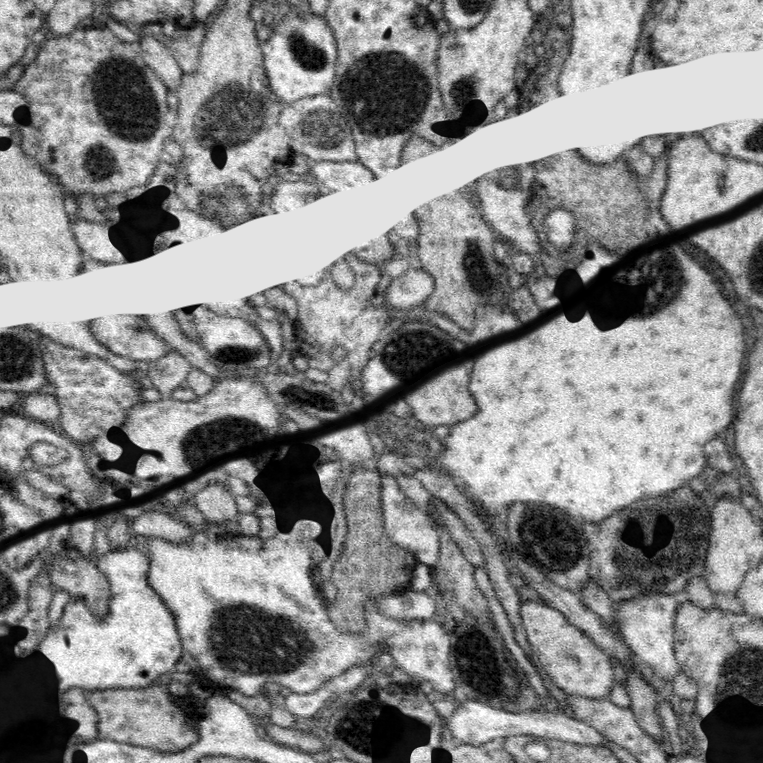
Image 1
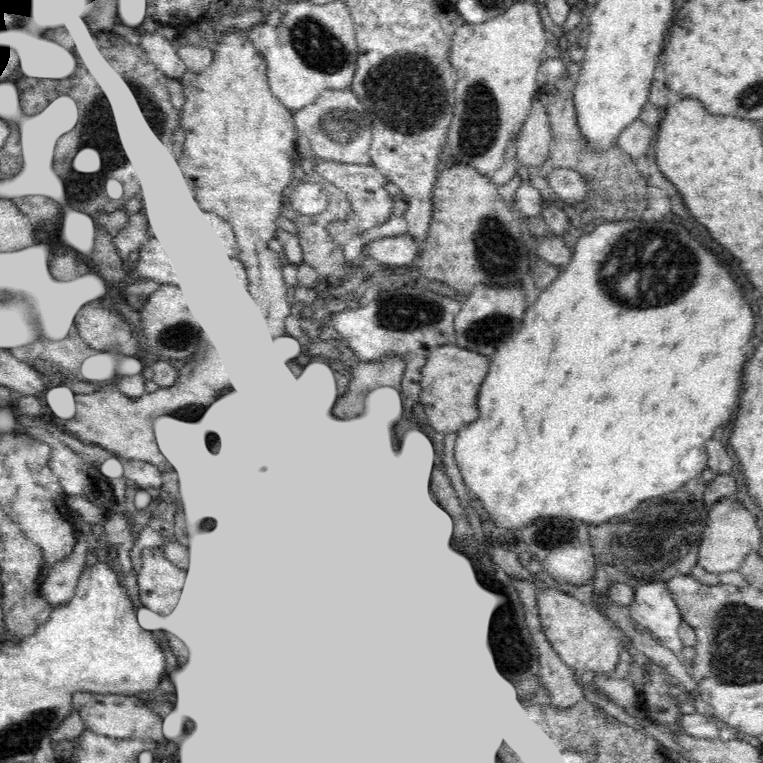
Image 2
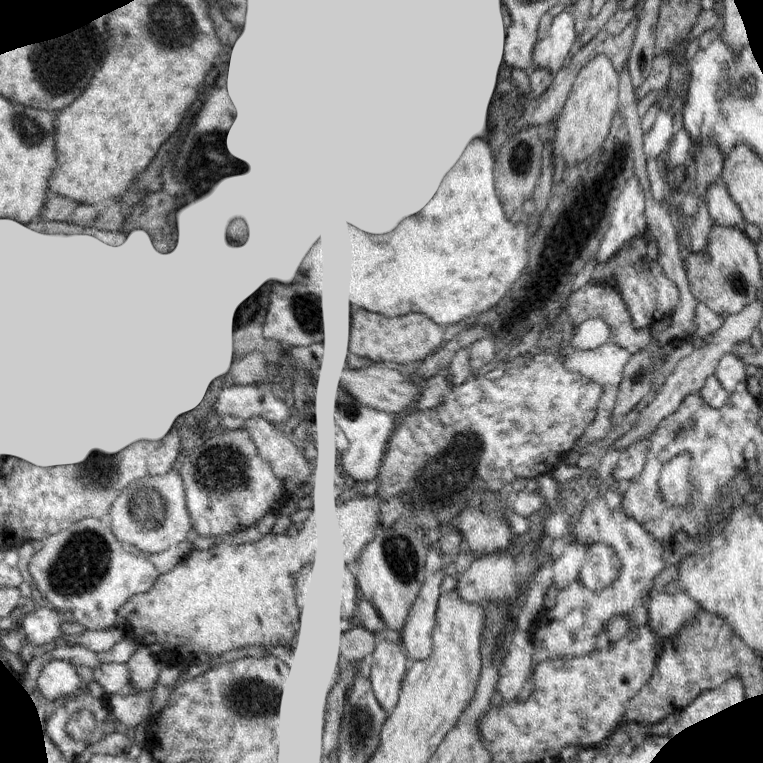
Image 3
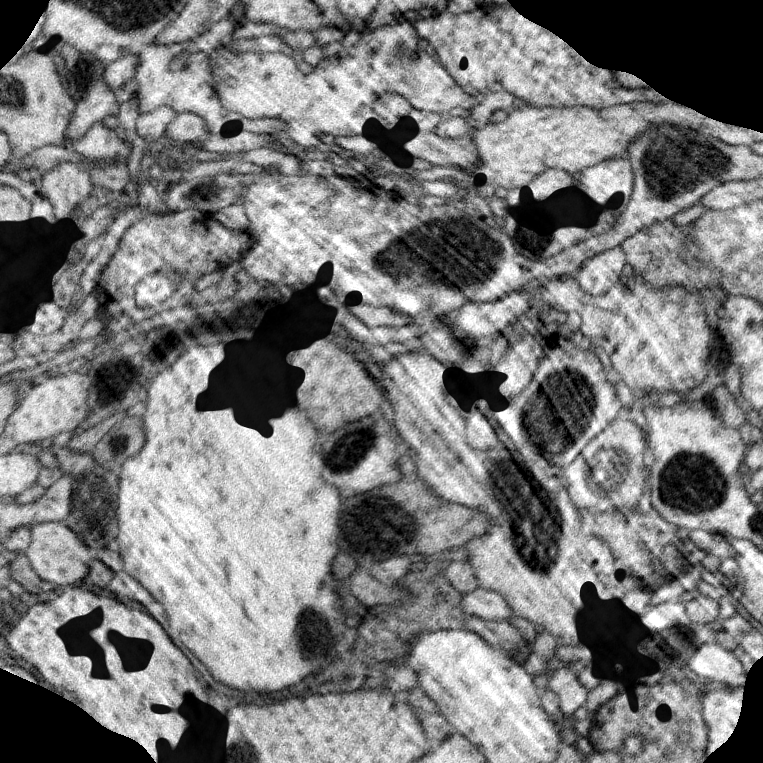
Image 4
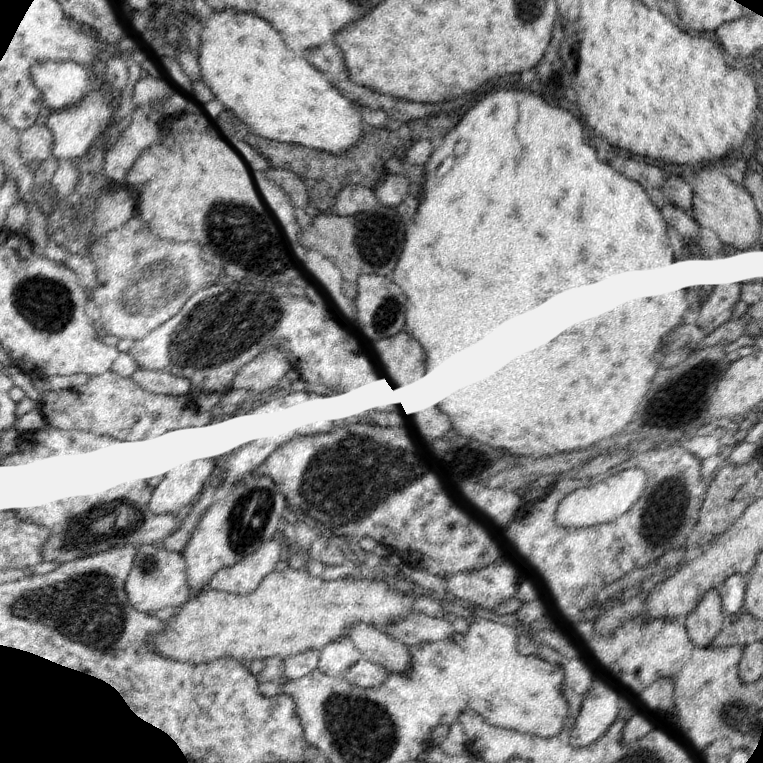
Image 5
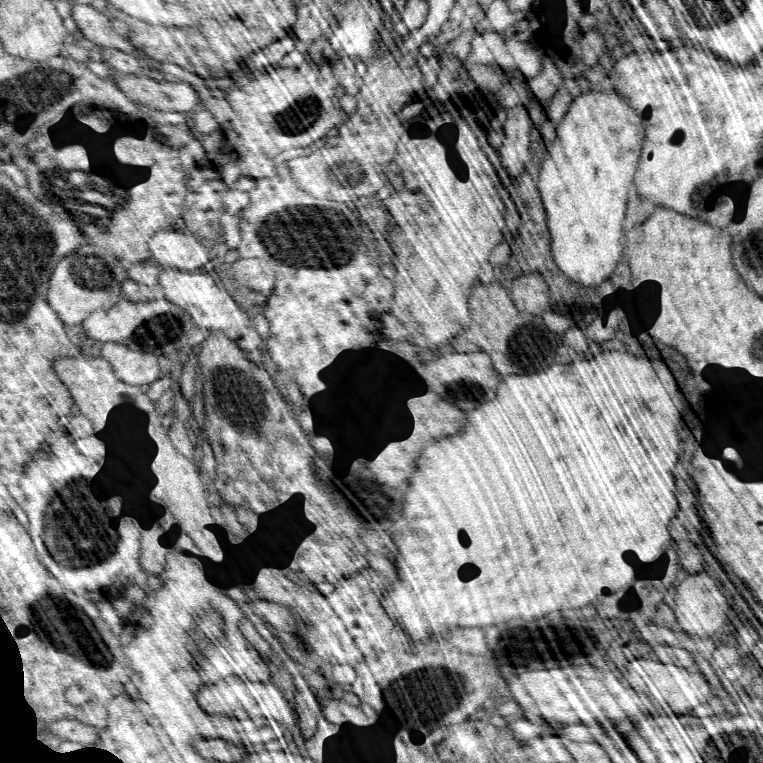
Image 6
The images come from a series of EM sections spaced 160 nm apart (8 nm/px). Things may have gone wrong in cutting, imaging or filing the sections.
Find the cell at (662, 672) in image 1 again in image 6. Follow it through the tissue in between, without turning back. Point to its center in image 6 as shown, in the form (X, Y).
(674, 689)

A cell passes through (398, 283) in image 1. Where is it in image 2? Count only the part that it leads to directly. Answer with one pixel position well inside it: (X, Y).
(395, 251)

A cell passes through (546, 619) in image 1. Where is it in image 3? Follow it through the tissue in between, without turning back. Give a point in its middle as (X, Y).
(584, 121)

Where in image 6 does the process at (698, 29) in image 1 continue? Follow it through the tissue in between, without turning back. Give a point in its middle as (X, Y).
(709, 134)

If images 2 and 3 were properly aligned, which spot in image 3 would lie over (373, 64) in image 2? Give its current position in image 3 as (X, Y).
(75, 510)

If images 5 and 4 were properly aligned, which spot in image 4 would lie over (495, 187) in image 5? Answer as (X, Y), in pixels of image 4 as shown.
(246, 585)

